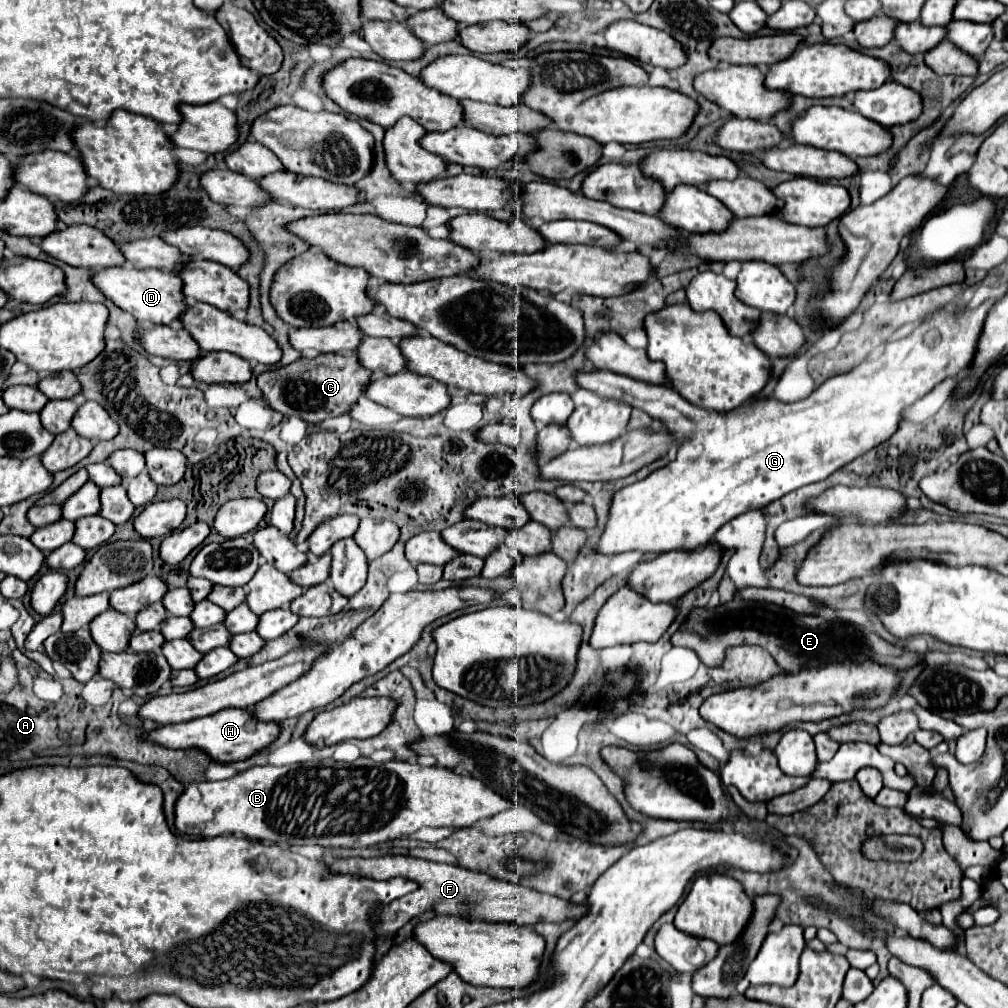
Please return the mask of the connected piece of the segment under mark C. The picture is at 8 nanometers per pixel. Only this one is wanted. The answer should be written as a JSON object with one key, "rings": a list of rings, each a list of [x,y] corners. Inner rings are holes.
{"rings":[[[324,353],[318,359],[298,359],[296,363],[288,367],[280,367],[274,371],[266,371],[258,377],[258,387],[264,393],[264,399],[268,405],[286,415],[286,417],[300,417],[304,421],[310,421],[314,425],[346,415],[354,403],[364,395],[366,385],[374,379],[374,373],[370,369],[364,369],[358,361],[358,357],[352,355],[332,355]]]}

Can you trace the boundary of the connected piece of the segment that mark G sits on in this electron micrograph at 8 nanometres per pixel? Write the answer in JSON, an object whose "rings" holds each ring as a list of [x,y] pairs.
{"rings":[[[994,299],[984,301],[978,309],[972,311],[940,311],[940,315],[932,315],[932,319],[926,319],[908,337],[888,343],[880,359],[864,361],[848,373],[830,377],[810,397],[796,403],[782,403],[774,397],[766,397],[742,405],[730,413],[716,413],[694,407],[674,389],[662,385],[650,385],[608,371],[578,373],[576,381],[580,387],[598,393],[602,399],[616,399],[620,403],[628,403],[630,407],[642,409],[652,419],[658,419],[662,425],[666,425],[678,445],[678,455],[674,461],[670,461],[662,469],[656,469],[646,479],[620,489],[614,495],[608,525],[596,549],[604,555],[624,551],[694,551],[698,547],[708,545],[714,533],[730,519],[752,509],[762,509],[794,489],[826,479],[836,469],[850,463],[864,451],[870,451],[872,447],[886,441],[898,429],[900,411],[904,409],[904,405],[918,401],[920,397],[930,393],[938,383],[948,377],[956,377],[972,363],[976,341],[980,337],[986,313],[992,305]]]}

